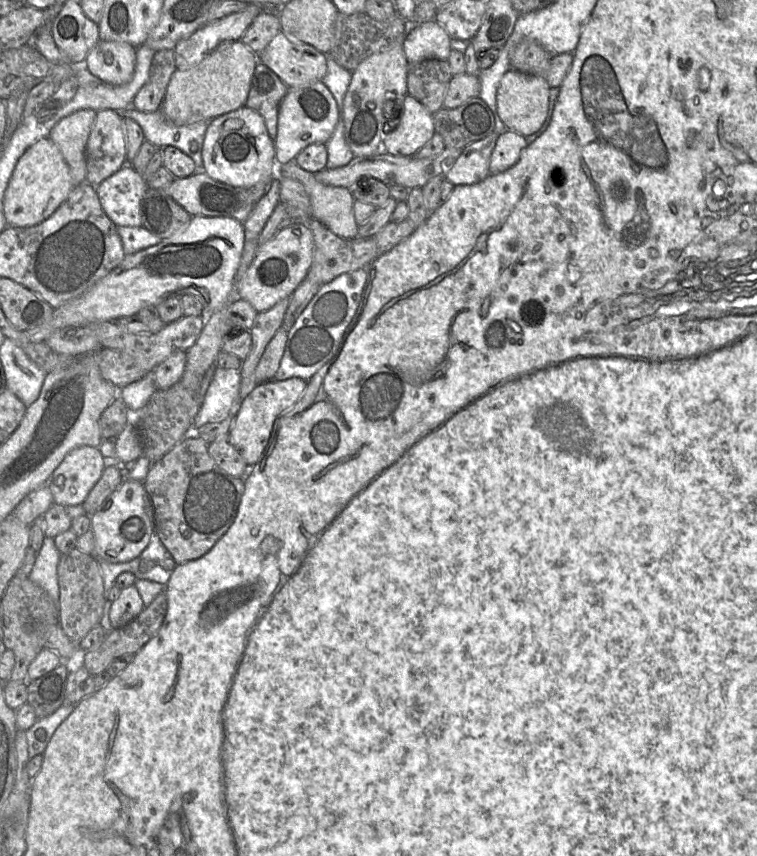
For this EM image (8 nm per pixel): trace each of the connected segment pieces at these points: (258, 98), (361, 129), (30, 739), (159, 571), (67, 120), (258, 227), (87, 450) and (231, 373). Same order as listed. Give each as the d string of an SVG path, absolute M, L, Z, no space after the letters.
M258 59L245 105L263 117L273 141L277 134L279 106L288 90L277 74Z
M403 45L375 53L361 62L352 72L348 89L343 99L342 119L344 138L349 149L356 156L369 156L382 150L385 121L383 103L396 95L407 94L408 60Z
M64 702L51 715L37 719L35 724L25 731L29 759L36 755L43 755L54 732L73 712L75 706L76 704L65 704Z
M154 532L148 545L135 558L119 563L111 563L105 560L99 560L99 564L106 564L109 569L113 569L112 582L122 572L131 572L136 579L146 579L166 585L171 571L162 567L160 562L172 558L172 555L162 544L159 536Z
M92 109L78 110L61 119L49 134L68 164L75 185L86 181L85 148L96 113Z
M276 180L269 191L261 197L248 219L243 223L245 241L258 240L268 218L278 203L280 203L280 184L279 180Z
M84 445L71 450L47 481L53 503L64 507L82 504L104 468L105 458L98 447Z
M216 367L200 410L194 419L193 427L196 430L206 423L219 422L235 415L241 401L240 382L239 369Z

